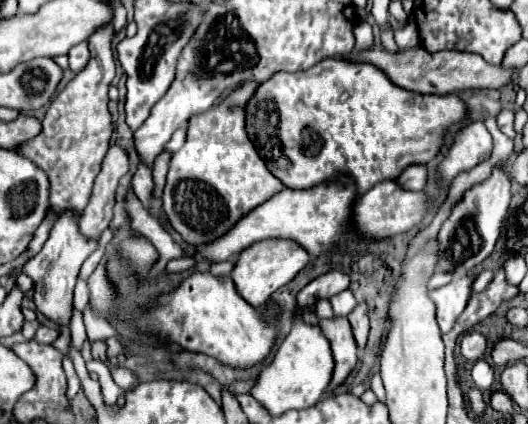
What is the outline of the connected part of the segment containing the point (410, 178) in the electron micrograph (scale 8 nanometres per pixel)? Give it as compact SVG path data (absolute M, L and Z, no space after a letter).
M410 167L406 169L398 179L396 183L406 189L406 191L422 191L424 185L426 185L426 167Z

